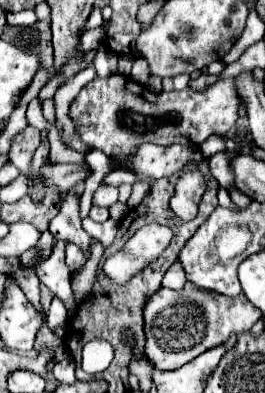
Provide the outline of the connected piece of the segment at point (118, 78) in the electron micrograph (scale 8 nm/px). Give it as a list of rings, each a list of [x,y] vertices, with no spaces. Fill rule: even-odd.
[[[112,74],[108,78],[88,82],[80,94],[74,98],[68,112],[76,136],[90,146],[90,150],[102,150],[106,156],[116,158],[124,168],[130,168],[130,158],[136,154],[136,148],[144,142],[154,142],[162,146],[184,144],[200,146],[208,136],[226,136],[236,128],[238,120],[238,94],[234,78],[218,80],[206,92],[194,92],[184,88],[180,92],[162,92],[154,94],[142,84],[132,82],[130,76]]]

